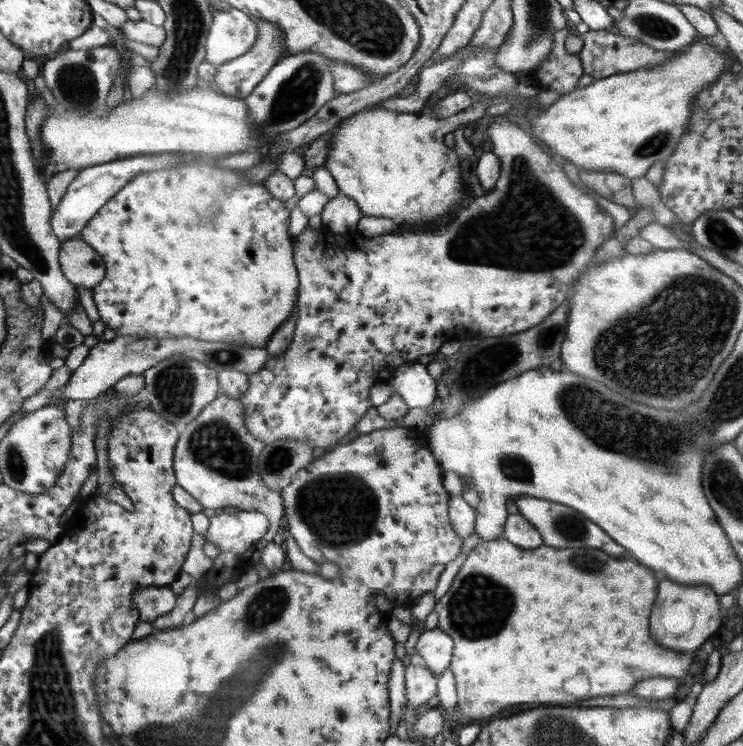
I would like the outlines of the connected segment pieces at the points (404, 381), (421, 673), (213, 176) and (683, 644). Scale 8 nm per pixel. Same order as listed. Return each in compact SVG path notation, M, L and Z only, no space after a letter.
M419 361L401 364L389 381L394 393L403 398L409 409L430 408L434 404L436 385L426 367Z
M406 661L406 698L408 708L417 708L437 696L437 678L426 665L412 665Z
M200 155L198 159L189 159L190 164L184 164L180 168L172 168L172 170L157 170L156 172L140 172L138 176L134 177L122 190L119 190L108 202L97 210L97 213L89 220L89 223L82 229L80 238L86 241L102 258L106 267L104 278L91 289L93 292L94 302L97 304L97 309L100 315L100 319L106 328L111 328L116 332L117 336L131 336L139 339L156 339L168 337L192 337L196 340L205 341L220 341L228 342L230 344L243 344L244 346L266 346L270 337L278 330L279 326L282 326L292 314L295 302L297 302L297 294L299 289L299 276L295 265L295 260L293 259L293 241L292 237L288 235L289 231L289 220L290 211L284 206L284 201L274 198L270 191L262 184L256 184L255 182L246 181L242 172L238 170L222 169L214 167L213 164L208 164L211 160L206 155Z
M664 579L658 584L658 596L650 614L650 634L670 652L692 654L724 625L721 608L720 597L707 584L687 585Z

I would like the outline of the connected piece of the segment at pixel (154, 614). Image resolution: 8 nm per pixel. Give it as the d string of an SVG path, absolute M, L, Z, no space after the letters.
M170 586L166 587L146 587L138 589L133 594L133 603L137 611L139 612L139 620L145 620L146 622L153 623L159 616L168 614L174 606L176 606L176 599L178 595L175 594Z

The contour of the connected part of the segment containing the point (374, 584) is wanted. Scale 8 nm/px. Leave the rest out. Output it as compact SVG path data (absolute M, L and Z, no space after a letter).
M398 426L384 427L367 434L360 434L354 442L350 444L338 444L327 450L319 459L313 459L310 464L301 468L297 474L281 490L281 497L284 503L284 519L286 519L289 533L294 537L295 543L300 550L309 556L314 562L334 562L342 576L360 580L371 588L374 594L380 590L388 600L392 600L392 606L403 606L402 604L412 604L414 598L422 596L428 591L434 591L440 574L448 562L452 562L461 552L463 539L454 532L449 514L449 492L443 487L442 468L434 458L431 450L427 446L425 433L415 428L402 428Z

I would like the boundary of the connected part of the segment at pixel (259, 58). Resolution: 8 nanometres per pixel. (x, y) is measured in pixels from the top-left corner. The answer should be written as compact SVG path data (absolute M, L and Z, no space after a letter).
M264 19L255 22L256 42L250 47L250 50L217 67L215 80L218 90L222 90L225 95L234 96L238 99L246 98L257 87L257 84L270 72L270 69L277 61L287 54L285 48L284 32L280 30L279 25Z

